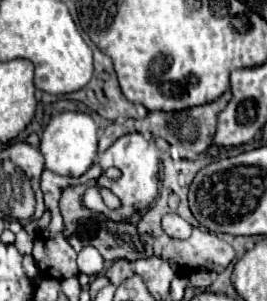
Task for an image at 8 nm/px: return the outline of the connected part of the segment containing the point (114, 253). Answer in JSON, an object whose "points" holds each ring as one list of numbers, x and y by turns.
{"points":[[86,183,86,185,76,185,76,187,66,187,64,193,62,193,60,211,62,211,62,217,64,217,64,225,66,225,66,239,70,241,74,251,84,249,86,245,96,247,106,261,114,261,114,259,128,259,128,261,132,261,132,259,136,259,134,253,142,253,144,247,146,247,144,239,140,237,140,233,136,233,136,235,120,233,120,231,116,231,114,221,110,221,106,215,96,213,96,211,84,207,84,191,88,187,92,187,92,185]]}

